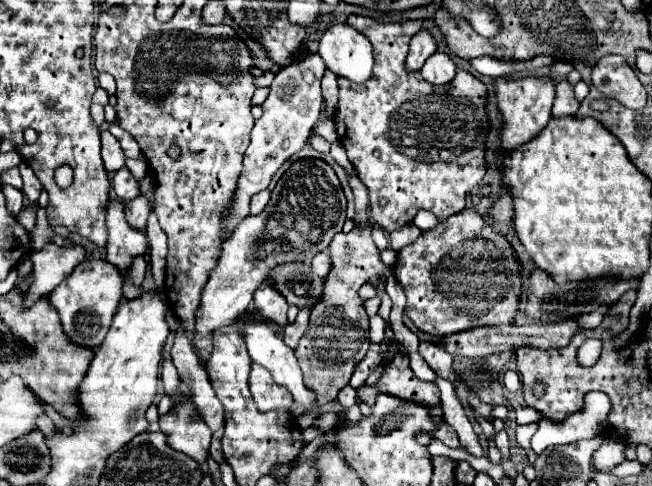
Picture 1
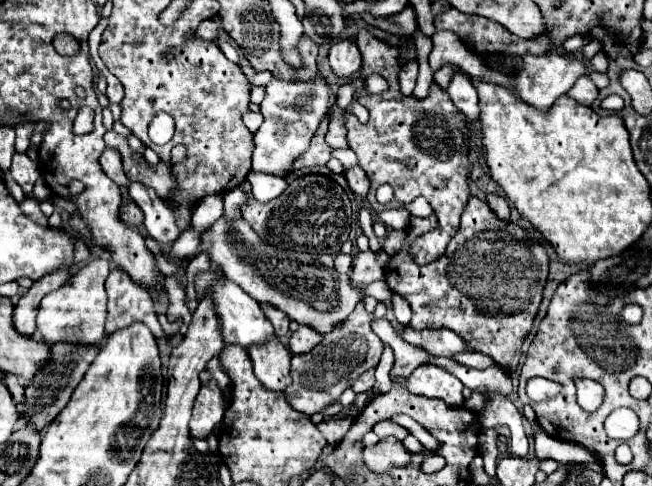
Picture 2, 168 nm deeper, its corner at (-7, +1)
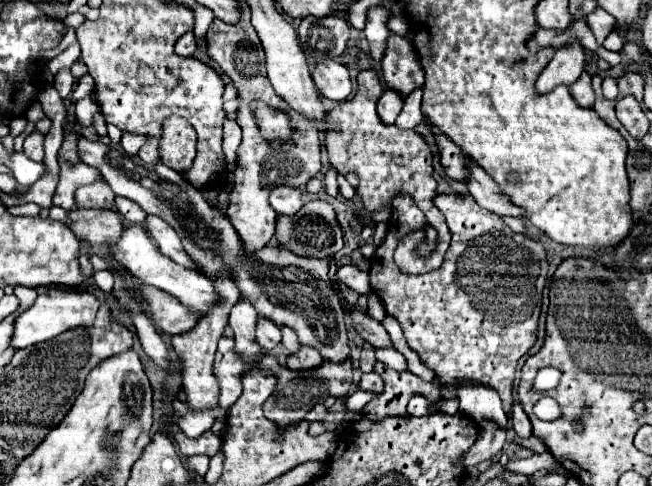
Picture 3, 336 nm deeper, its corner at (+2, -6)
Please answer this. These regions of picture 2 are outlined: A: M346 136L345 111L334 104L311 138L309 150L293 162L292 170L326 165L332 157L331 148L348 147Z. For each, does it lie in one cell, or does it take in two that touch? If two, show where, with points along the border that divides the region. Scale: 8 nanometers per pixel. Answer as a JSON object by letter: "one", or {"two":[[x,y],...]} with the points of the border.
{"A":{"two":[[328,116],[325,139],[330,148]]}}

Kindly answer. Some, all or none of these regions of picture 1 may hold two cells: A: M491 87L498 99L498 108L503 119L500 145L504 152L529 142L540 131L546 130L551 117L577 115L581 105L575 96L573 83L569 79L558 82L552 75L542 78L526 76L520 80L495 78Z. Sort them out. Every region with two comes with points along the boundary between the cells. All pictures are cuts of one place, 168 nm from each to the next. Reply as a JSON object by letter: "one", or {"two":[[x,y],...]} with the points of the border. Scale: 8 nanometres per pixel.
{"A":{"two":[[557,81],[555,96],[550,110],[552,116]]}}

